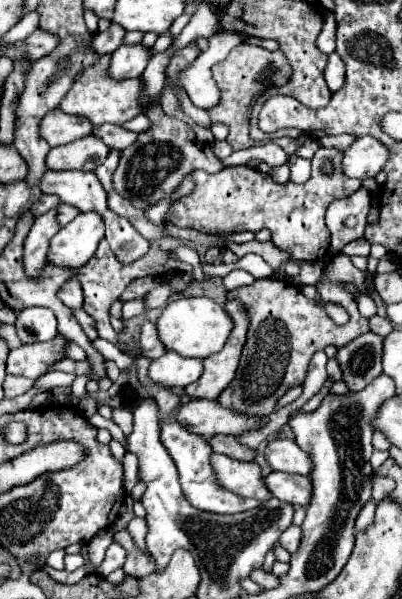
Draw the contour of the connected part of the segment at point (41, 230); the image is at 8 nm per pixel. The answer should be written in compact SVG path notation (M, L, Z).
M57 207L35 219L35 225L31 227L25 239L25 253L23 253L23 265L31 277L41 273L47 259L49 243L57 235L59 229L61 227L57 221Z

